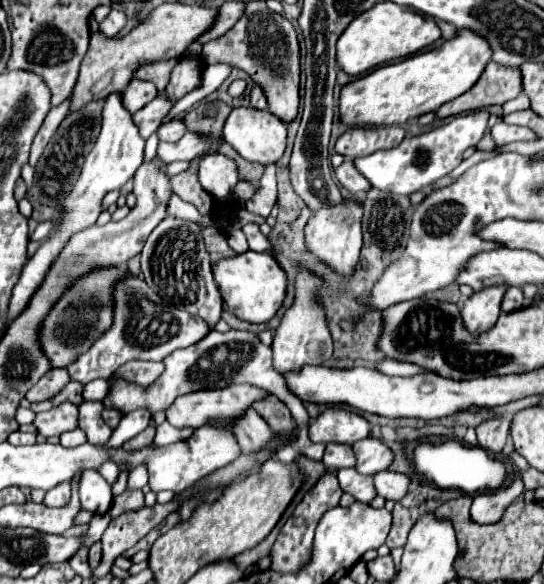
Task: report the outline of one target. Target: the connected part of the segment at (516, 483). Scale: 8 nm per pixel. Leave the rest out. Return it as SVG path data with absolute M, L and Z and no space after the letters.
M514 468L512 484L508 488L496 490L496 494L476 494L470 516L478 524L496 524L502 520L506 508L524 492L524 484L520 478L520 472Z

